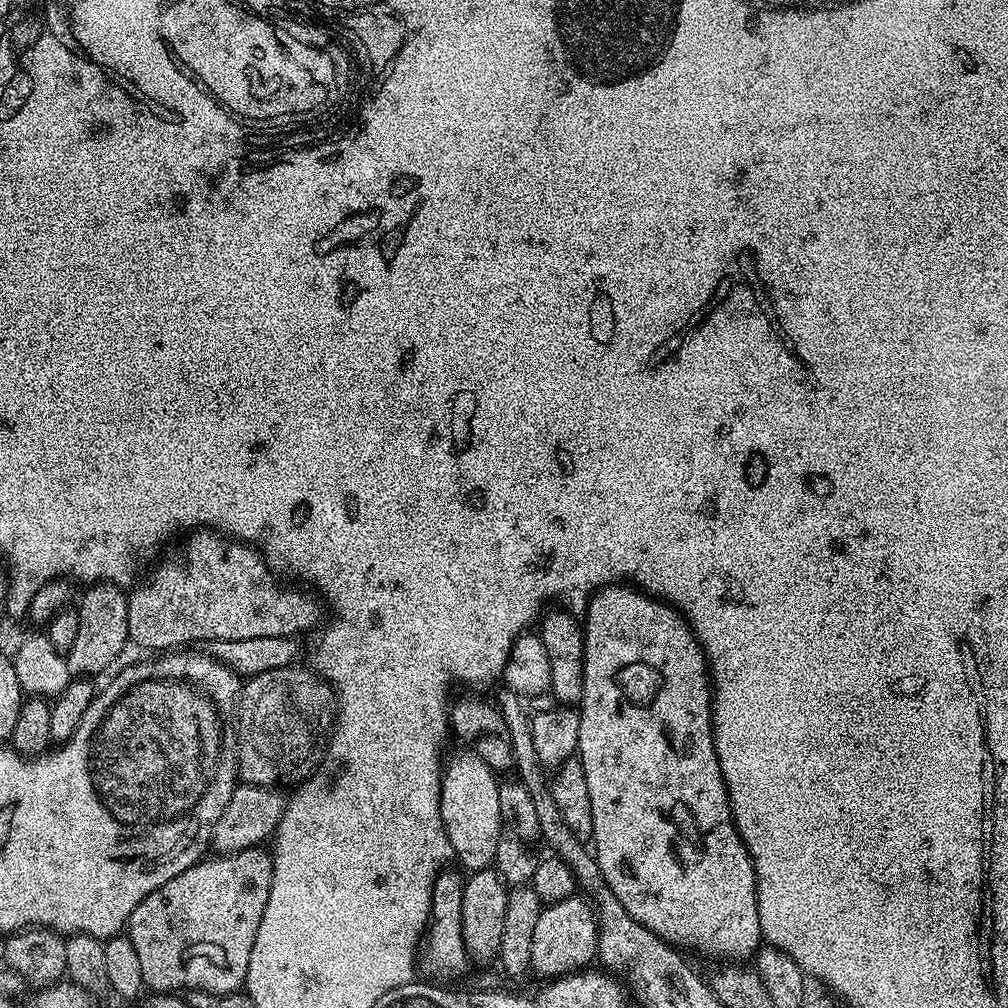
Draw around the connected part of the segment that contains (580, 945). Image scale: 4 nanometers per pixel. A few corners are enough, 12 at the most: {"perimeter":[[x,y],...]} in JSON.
{"perimeter":[[541,907],[531,971],[557,978],[597,959],[595,907]]}

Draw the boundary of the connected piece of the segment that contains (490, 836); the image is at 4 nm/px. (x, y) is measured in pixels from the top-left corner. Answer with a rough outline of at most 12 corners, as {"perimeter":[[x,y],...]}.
{"perimeter":[[475,752],[445,761],[440,809],[455,859],[493,865],[500,782]]}

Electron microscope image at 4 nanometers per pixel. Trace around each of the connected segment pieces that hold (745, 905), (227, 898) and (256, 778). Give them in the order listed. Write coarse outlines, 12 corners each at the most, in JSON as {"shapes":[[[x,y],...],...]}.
{"shapes":[[[589,599],[576,751],[614,896],[680,950],[762,944],[681,613]],[[272,853],[201,859],[126,935],[153,993],[245,987]],[[300,667],[240,689],[243,783],[299,786],[325,759],[336,693]]]}

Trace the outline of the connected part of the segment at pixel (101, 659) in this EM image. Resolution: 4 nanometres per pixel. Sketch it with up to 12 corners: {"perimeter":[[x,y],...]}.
{"perimeter":[[121,585],[85,587],[69,677],[96,678],[129,644]]}

